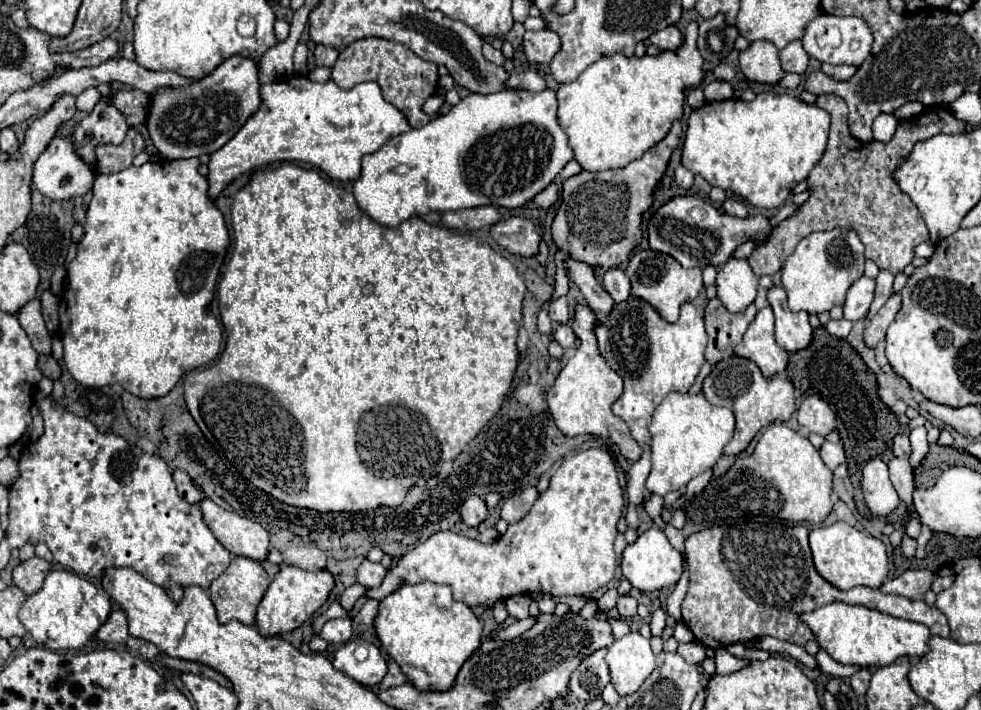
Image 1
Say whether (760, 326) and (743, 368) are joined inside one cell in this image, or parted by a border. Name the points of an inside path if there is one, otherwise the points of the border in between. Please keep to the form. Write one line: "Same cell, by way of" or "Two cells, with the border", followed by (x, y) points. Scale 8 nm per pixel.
Two cells, with the border (734, 354), (754, 361), (759, 366), (759, 369), (761, 369), (763, 375), (766, 376), (766, 378), (771, 378), (773, 375), (776, 374), (785, 373)

